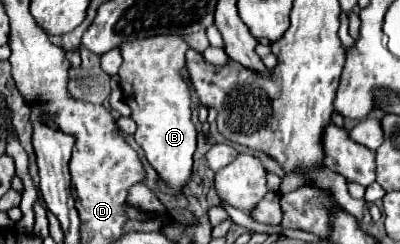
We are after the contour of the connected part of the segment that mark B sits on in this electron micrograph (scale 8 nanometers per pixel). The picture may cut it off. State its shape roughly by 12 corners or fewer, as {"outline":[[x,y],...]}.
{"outline":[[182,36],[122,42],[120,86],[148,162],[186,186],[196,150]]}

